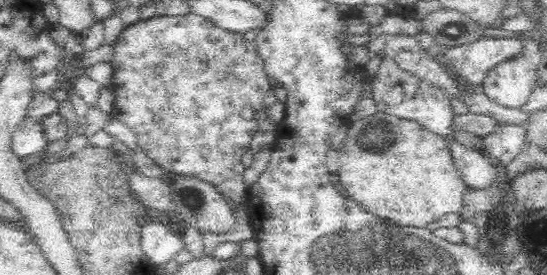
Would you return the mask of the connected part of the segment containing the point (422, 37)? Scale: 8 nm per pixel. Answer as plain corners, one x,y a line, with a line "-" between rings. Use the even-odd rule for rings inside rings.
421,28
418,30
416,36
420,46
428,52
429,55
439,55
439,57
447,57
447,61
451,63
453,71
459,73
465,81
473,83
475,86
480,85
487,78
489,70
503,64
503,62
509,62
513,58
517,58
521,52
523,52
525,42
518,40
517,38
491,38
481,37
477,41
469,42
461,47
445,48
437,45
437,42
431,39
431,36
423,34

